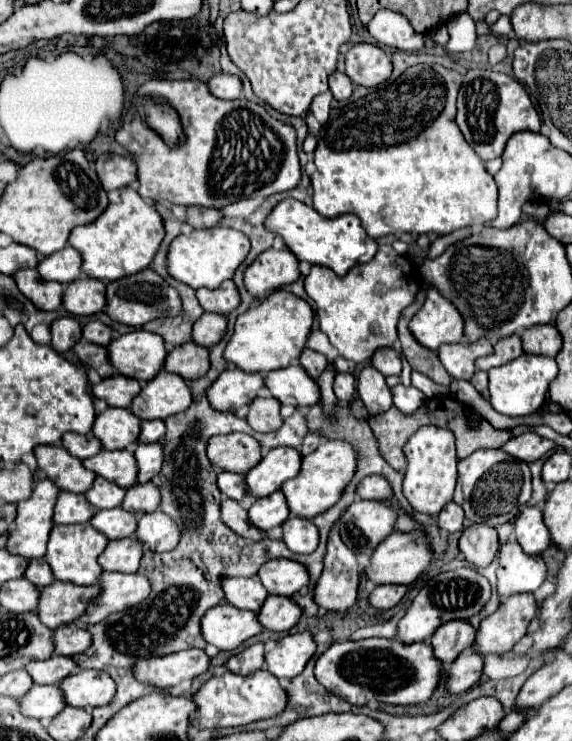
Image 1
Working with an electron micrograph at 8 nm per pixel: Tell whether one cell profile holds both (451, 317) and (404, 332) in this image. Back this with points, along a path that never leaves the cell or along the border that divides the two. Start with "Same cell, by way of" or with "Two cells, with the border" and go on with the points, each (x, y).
Two cells, with the border (430, 285), (426, 291), (426, 300), (422, 308), (413, 316), (409, 324), (409, 330), (419, 341), (419, 344), (429, 348), (429, 350), (438, 351)

